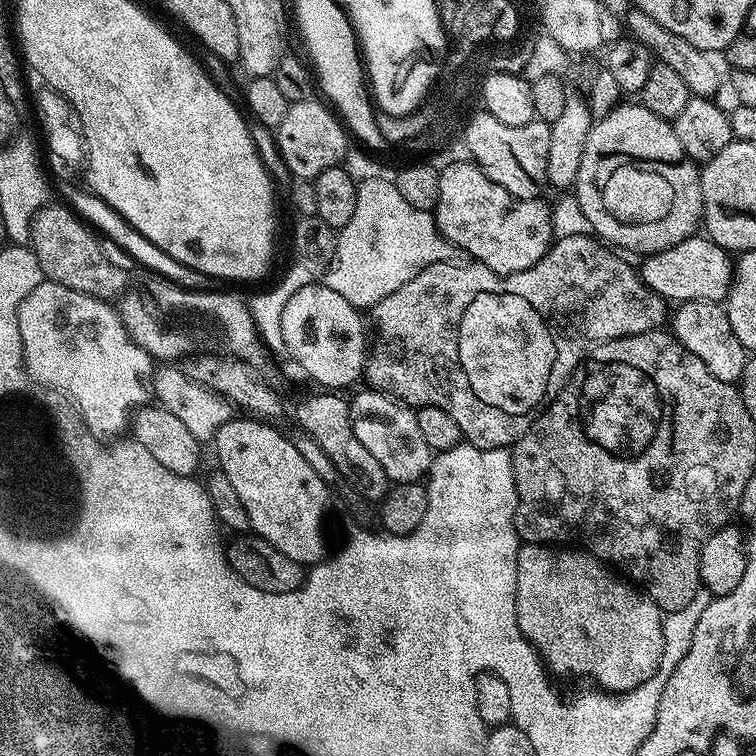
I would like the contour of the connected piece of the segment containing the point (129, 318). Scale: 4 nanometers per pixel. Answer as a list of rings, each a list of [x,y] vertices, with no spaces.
[[[153,275],[149,284],[141,288],[129,287],[124,295],[119,297],[118,311],[120,321],[126,326],[136,343],[148,349],[149,353],[160,362],[176,362],[183,352],[187,354],[227,354],[237,360],[256,362],[262,353],[262,337],[256,330],[256,323],[250,314],[247,303],[231,291],[196,291],[172,283],[159,275]]]

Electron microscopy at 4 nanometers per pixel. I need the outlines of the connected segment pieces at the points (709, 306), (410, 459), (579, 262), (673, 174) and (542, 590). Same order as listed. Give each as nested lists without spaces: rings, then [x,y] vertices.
[[[686,300],[680,308],[671,313],[670,331],[681,346],[690,350],[690,354],[698,354],[702,362],[706,362],[706,370],[727,384],[739,381],[746,353],[742,342],[734,338],[734,330],[730,330],[730,318],[723,303],[714,300]]]
[[[363,391],[356,397],[351,397],[348,406],[358,442],[362,442],[362,446],[366,446],[366,450],[370,450],[374,458],[378,458],[378,466],[386,470],[389,481],[419,481],[427,477],[434,453],[430,446],[426,446],[426,438],[422,438],[415,411],[387,392]]]
[[[595,235],[559,237],[552,247],[537,264],[520,272],[520,278],[516,278],[516,294],[526,296],[526,286],[532,286],[532,300],[538,298],[538,304],[550,304],[550,308],[558,308],[560,314],[570,316],[572,332],[576,334],[574,340],[584,342],[603,343],[606,340],[617,340],[623,336],[633,336],[643,332],[651,332],[659,329],[660,324],[669,319],[670,304],[664,297],[652,292],[644,285],[639,271],[631,268],[626,261],[620,260],[621,253],[609,250]]]
[[[621,102],[593,123],[590,134],[586,138],[586,146],[582,150],[582,166],[578,166],[574,195],[578,198],[578,206],[582,206],[582,214],[586,214],[586,222],[590,222],[593,233],[605,245],[611,246],[616,250],[623,250],[625,253],[628,251],[651,254],[662,250],[670,250],[670,246],[678,246],[678,242],[688,240],[697,235],[704,214],[702,190],[700,189],[700,168],[697,161],[691,160],[686,154],[686,150],[682,150],[682,142],[678,142],[675,127],[669,121],[663,120],[658,114],[646,110],[644,105],[639,102],[633,102],[633,104]]]
[[[521,543],[516,565],[518,626],[553,673],[585,676],[596,683],[593,685],[597,689],[618,693],[632,692],[659,670],[664,653],[666,620],[660,608],[639,587],[613,574],[595,556],[583,550],[569,550],[564,546]]]

